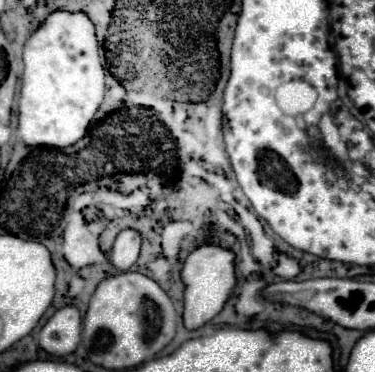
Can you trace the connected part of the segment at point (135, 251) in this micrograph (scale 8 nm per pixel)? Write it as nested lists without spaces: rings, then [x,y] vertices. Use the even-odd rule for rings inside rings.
[[[125,229],[117,235],[109,261],[117,271],[127,271],[129,267],[135,265],[135,261],[139,257],[139,249],[141,249],[139,233],[133,229]]]

